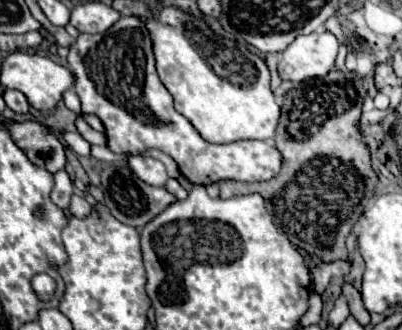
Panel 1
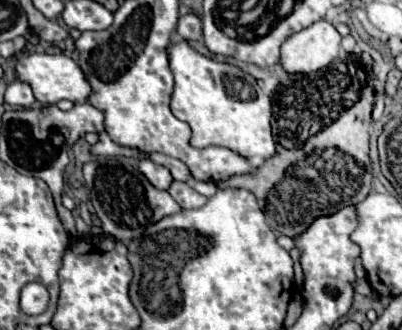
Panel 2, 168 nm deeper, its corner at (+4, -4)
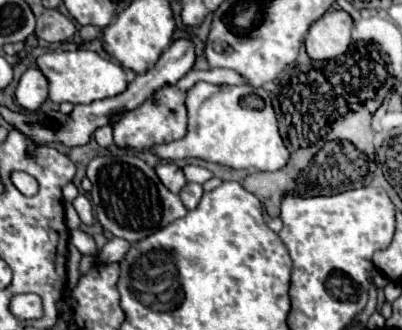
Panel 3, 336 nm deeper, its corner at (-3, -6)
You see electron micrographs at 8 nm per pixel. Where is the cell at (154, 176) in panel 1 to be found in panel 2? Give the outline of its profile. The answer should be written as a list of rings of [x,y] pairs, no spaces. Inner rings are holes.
[[[141,160],[141,162],[139,162],[139,172],[141,172],[155,188],[159,188],[159,190],[167,190],[169,184],[173,182],[169,170],[163,168],[163,166],[159,166],[159,164],[153,164],[151,160]]]

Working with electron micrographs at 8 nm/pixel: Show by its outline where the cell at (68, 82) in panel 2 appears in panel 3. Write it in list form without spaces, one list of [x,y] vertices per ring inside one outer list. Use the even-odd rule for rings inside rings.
[[[74,50],[74,52],[46,52],[38,58],[40,70],[50,82],[48,98],[56,104],[72,102],[72,104],[88,104],[94,100],[110,98],[126,90],[128,80],[126,72],[120,64],[114,64],[110,58],[104,58],[92,50]]]

